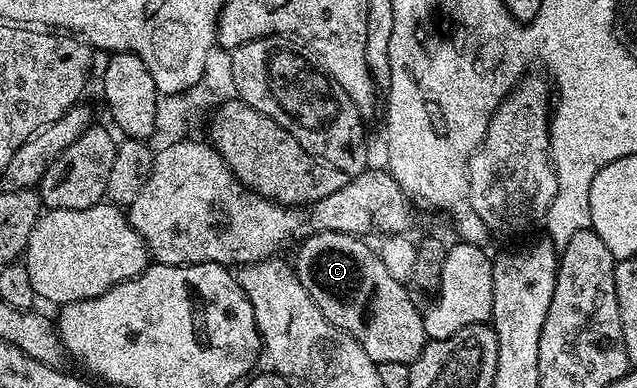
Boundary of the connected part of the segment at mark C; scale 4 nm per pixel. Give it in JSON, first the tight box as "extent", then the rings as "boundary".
{"extent":[292,233,428,365],"boundary":[[[313,233],[297,246],[298,258],[293,258],[292,261],[294,274],[298,276],[308,295],[312,295],[316,307],[324,311],[324,319],[328,319],[328,323],[332,323],[345,336],[356,339],[356,343],[360,343],[360,347],[368,351],[373,361],[409,365],[418,358],[428,340],[422,322],[423,310],[414,306],[414,301],[410,298],[411,290],[403,282],[392,279],[377,252],[373,248],[369,249],[362,241],[365,240],[361,236],[352,233]]]}

